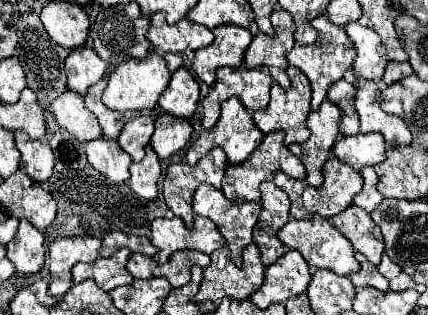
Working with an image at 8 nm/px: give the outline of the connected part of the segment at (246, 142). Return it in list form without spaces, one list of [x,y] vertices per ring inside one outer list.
[[[230,97],[224,105],[222,105],[222,113],[220,113],[220,119],[216,121],[216,125],[212,129],[206,129],[198,135],[198,139],[188,147],[186,151],[186,161],[190,165],[196,165],[200,161],[200,157],[204,157],[212,147],[220,145],[224,147],[226,155],[228,155],[228,161],[234,165],[240,165],[240,161],[244,161],[260,143],[262,143],[262,137],[264,133],[254,125],[252,121],[252,115],[248,113],[248,109],[242,105],[242,101],[238,97]]]

